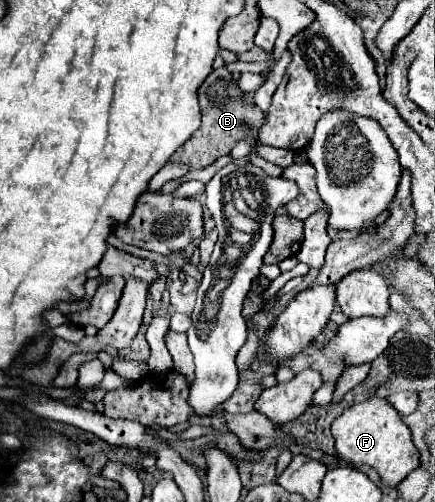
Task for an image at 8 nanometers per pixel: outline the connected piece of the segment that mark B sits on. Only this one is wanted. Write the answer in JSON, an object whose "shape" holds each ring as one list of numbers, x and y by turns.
{"shape":[[220,67,208,75,208,79,198,89,198,101,202,109,202,125,192,137,170,157,170,163,186,165,190,171,204,169,212,165,218,157,228,155,232,147,248,135,256,135,260,125,264,123,264,113,258,107,248,107,242,99,242,91,238,83,232,79,232,73,226,67]]}

